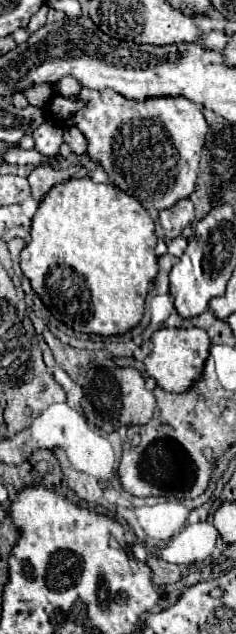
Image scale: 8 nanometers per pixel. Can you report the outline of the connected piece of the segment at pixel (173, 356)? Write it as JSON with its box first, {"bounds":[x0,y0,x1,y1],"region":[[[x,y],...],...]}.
{"bounds":[141,327,211,393],"region":[[[163,327],[163,329],[155,331],[151,335],[151,339],[147,339],[141,345],[143,355],[145,355],[143,365],[145,365],[147,375],[153,377],[159,387],[163,387],[165,391],[171,391],[171,393],[181,393],[181,391],[187,391],[191,387],[193,379],[197,379],[201,375],[203,363],[209,355],[209,347],[211,347],[211,341],[203,329]]]}

